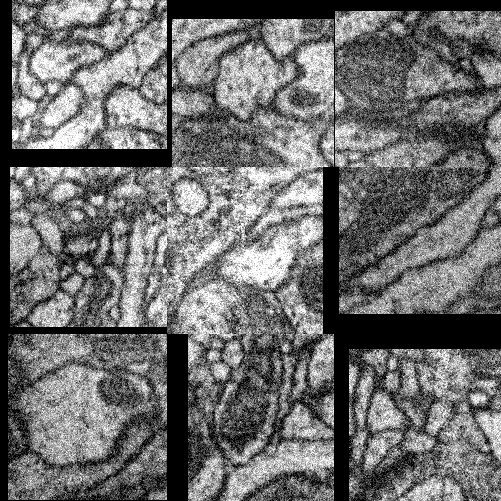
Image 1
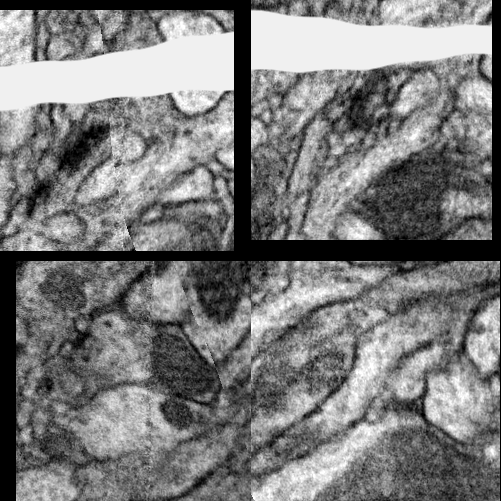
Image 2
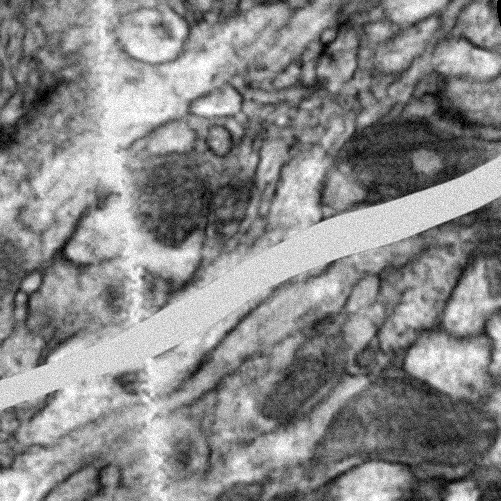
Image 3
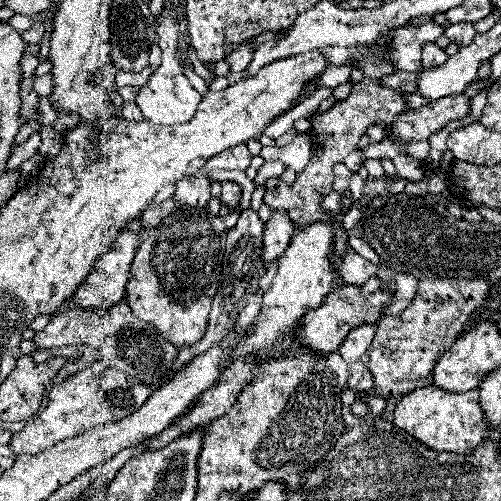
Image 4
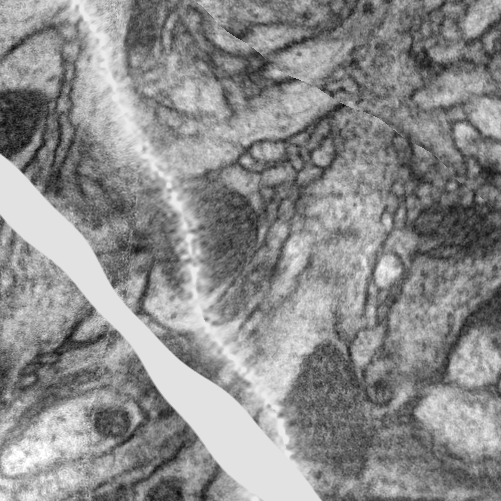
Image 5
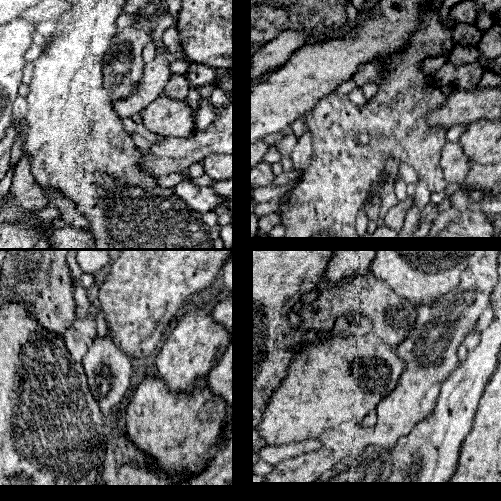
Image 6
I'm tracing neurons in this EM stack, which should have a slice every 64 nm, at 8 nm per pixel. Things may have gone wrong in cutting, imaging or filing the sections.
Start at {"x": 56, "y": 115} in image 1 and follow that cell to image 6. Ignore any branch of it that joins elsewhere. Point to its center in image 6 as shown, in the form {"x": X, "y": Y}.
{"x": 478, "y": 104}

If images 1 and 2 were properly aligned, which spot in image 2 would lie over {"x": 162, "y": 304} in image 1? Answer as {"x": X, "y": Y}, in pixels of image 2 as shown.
{"x": 345, "y": 126}

